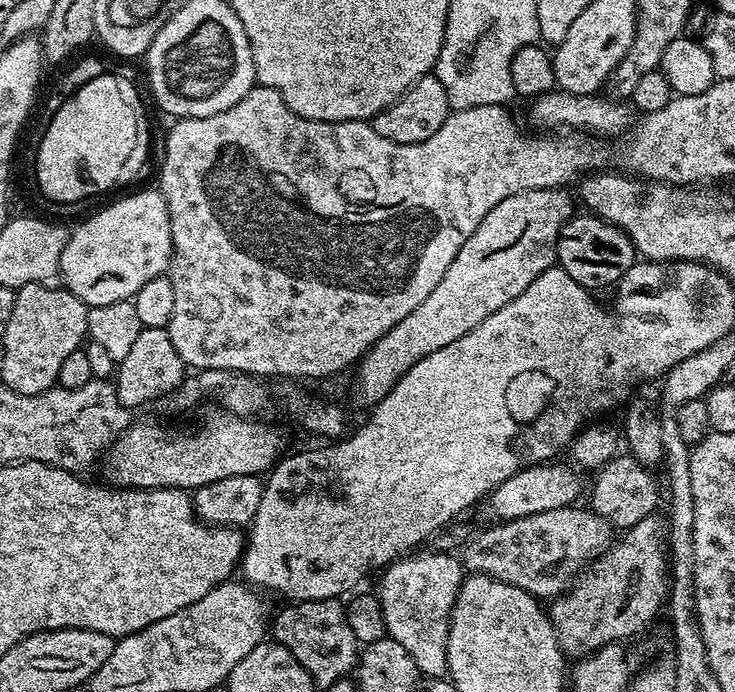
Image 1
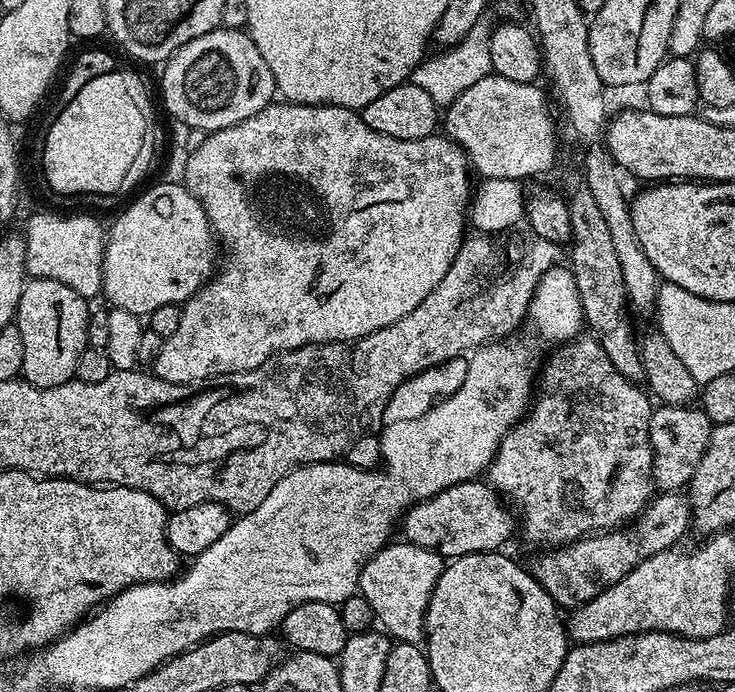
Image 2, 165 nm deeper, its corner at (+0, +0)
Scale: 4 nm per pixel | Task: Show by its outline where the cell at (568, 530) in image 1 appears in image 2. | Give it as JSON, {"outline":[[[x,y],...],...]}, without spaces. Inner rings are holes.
{"outline":[[[683,491],[669,492],[659,497],[640,517],[633,519],[619,530],[605,530],[599,534],[583,536],[570,544],[544,550],[530,563],[532,577],[543,586],[546,594],[561,609],[580,608],[590,602],[602,590],[614,586],[630,570],[634,570],[646,558],[667,548],[677,547],[688,528],[690,530],[690,500]]]}

